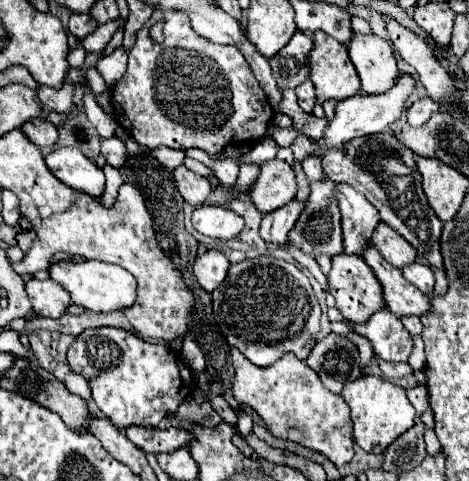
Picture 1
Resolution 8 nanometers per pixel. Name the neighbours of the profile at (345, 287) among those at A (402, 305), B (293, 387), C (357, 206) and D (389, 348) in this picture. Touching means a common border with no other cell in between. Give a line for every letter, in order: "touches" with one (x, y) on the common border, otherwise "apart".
A: touches (377, 278)
B: apart
C: touches (352, 253)
D: touches (369, 317)

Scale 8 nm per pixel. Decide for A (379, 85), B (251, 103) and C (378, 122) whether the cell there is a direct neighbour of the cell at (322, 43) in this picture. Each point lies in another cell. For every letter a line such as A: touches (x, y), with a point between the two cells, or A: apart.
A: touches (354, 67)
B: apart
C: touches (348, 96)

